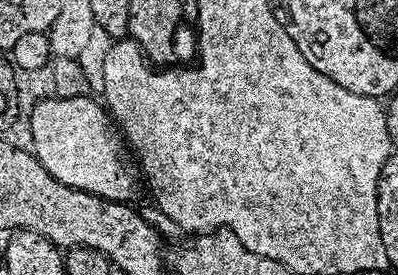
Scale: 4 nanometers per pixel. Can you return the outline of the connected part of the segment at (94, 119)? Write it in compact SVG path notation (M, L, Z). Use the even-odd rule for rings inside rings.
M89 94L67 99L49 98L40 100L30 111L32 151L44 169L48 169L56 181L69 187L91 191L117 203L133 200L138 183L140 187L140 179L135 164L128 158L127 144L112 122L109 110Z

